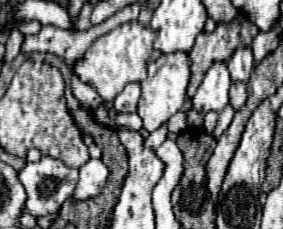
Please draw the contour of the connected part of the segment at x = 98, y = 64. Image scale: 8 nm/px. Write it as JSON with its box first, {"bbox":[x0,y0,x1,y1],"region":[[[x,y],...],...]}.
{"bbox":[75,21,155,103],"region":[[[137,21],[123,23],[109,31],[107,35],[101,35],[99,39],[93,41],[85,55],[75,61],[75,73],[83,83],[91,85],[101,95],[103,103],[111,103],[127,83],[141,81],[145,77],[147,59],[153,51],[153,41],[155,33],[151,29],[141,27]]]}

